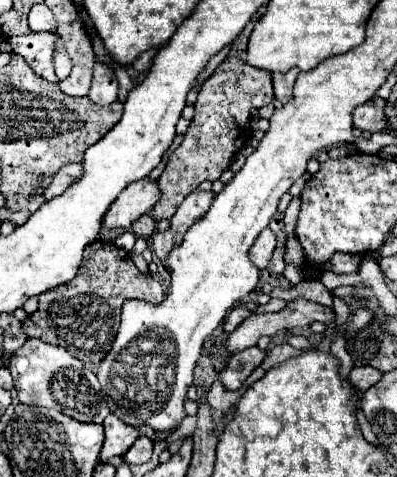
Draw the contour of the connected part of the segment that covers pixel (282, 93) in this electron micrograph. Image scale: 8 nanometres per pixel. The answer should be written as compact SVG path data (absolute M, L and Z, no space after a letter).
M291 68L289 72L273 72L271 78L273 78L273 92L275 92L275 98L279 102L289 102L293 98L293 84L295 84L295 78L299 74L299 68Z

